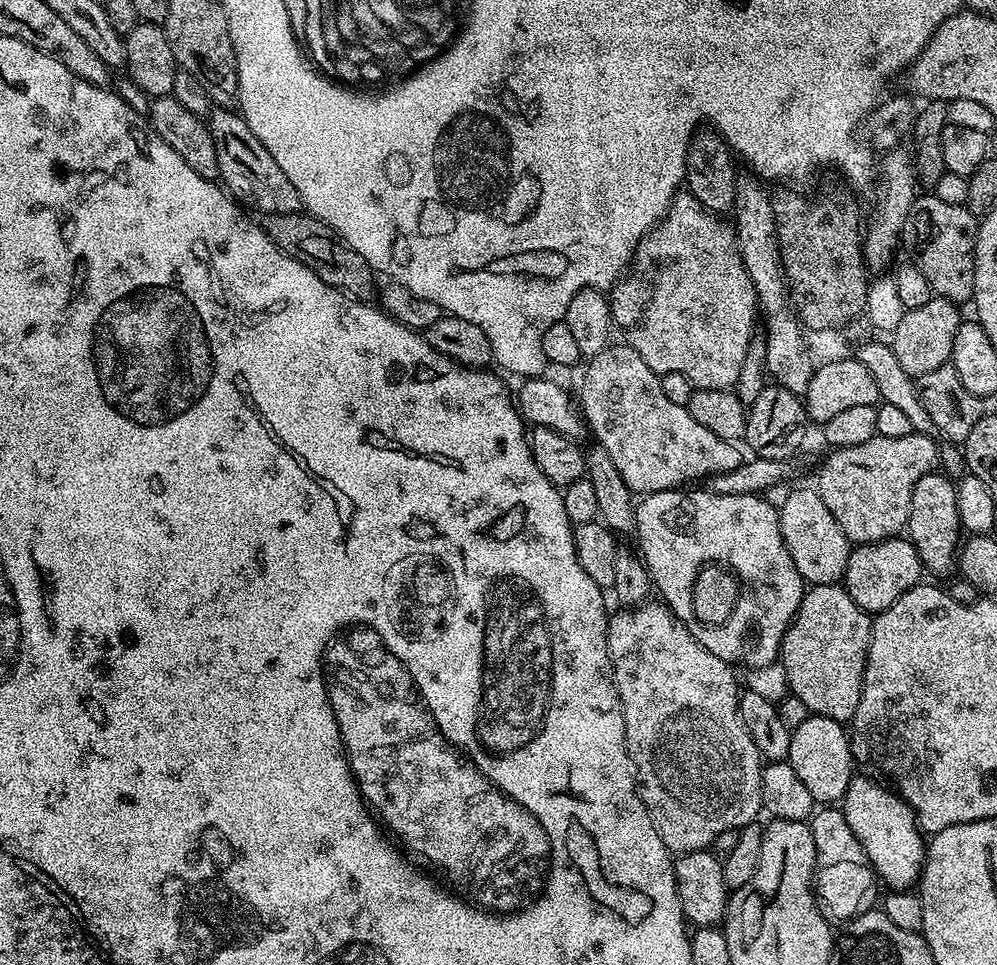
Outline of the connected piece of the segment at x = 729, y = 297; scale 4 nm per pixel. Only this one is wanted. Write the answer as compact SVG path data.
M692 195L673 196L664 217L640 239L626 275L611 289L610 303L615 327L628 335L626 343L642 354L642 362L650 370L658 374L681 372L696 388L731 389L737 383L758 324L756 292L740 257L733 225Z

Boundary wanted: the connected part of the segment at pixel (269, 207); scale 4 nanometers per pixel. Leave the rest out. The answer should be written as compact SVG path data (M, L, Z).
M228 106L213 107L206 117L206 123L214 142L214 154L218 158L219 183L233 200L245 209L257 208L260 214L301 211L298 190L294 190L286 174L282 174L270 150L262 146L239 111Z

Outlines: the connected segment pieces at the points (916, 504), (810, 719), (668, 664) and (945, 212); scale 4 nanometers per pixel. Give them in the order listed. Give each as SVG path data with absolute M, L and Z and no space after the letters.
M933 470L926 473L914 486L914 494L910 498L910 514L906 525L907 539L916 547L920 563L938 575L944 576L958 564L958 549L962 544L962 529L958 514L958 498L956 484L947 475Z
M809 714L800 726L792 729L786 762L792 767L794 774L798 774L806 790L810 790L813 801L820 806L832 806L843 801L854 775L852 741L849 733L844 733L844 728L841 721Z
M645 602L629 607L624 612L612 612L608 618L608 657L612 663L612 680L620 695L620 705L624 711L624 741L628 747L628 756L632 760L632 767L636 769L638 791L640 799L648 807L650 818L658 830L658 838L668 848L669 853L683 854L685 852L703 852L711 849L716 843L718 834L722 834L727 828L741 829L745 824L751 824L757 819L756 811L761 811L760 803L760 773L762 761L760 751L754 746L750 734L744 725L744 719L740 717L741 689L736 689L736 676L733 665L728 664L722 658L710 654L700 643L686 630L681 620L676 619L674 613L663 602Z
M934 194L917 195L904 219L902 248L904 244L907 259L922 270L935 295L957 306L964 306L974 297L977 231L977 217L965 205L950 206L950 202L942 202Z

